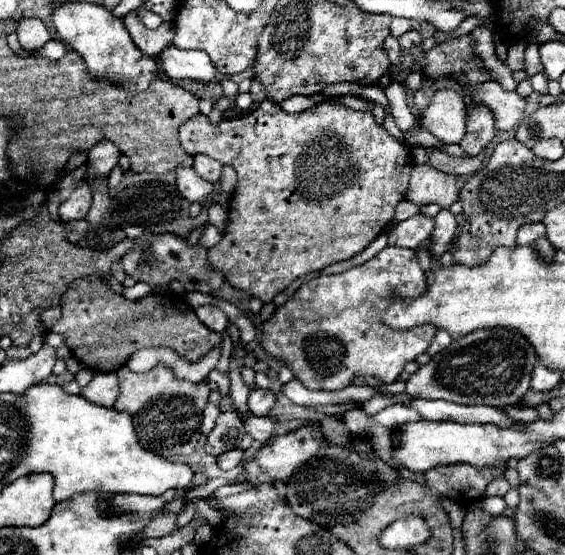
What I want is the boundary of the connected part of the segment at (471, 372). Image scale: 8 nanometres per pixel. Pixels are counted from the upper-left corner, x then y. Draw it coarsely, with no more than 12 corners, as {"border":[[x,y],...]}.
{"border":[[479,328],[407,380],[427,400],[519,404],[527,338]]}

